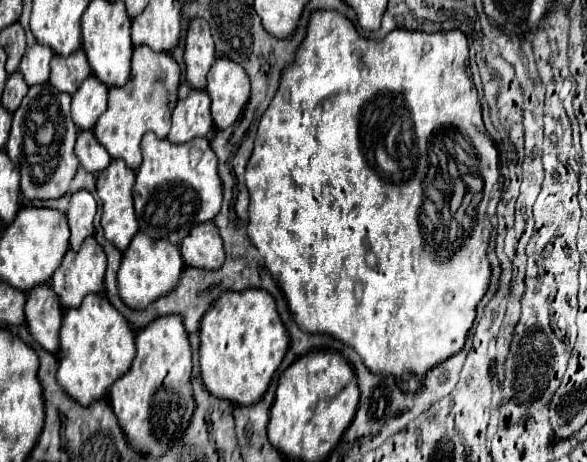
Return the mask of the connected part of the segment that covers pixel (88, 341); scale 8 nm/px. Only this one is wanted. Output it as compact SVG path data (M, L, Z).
M103 293L87 295L85 303L73 311L65 311L61 327L61 347L57 353L57 381L63 391L87 407L89 403L107 397L109 387L129 371L135 357L135 333L127 319L109 303Z

